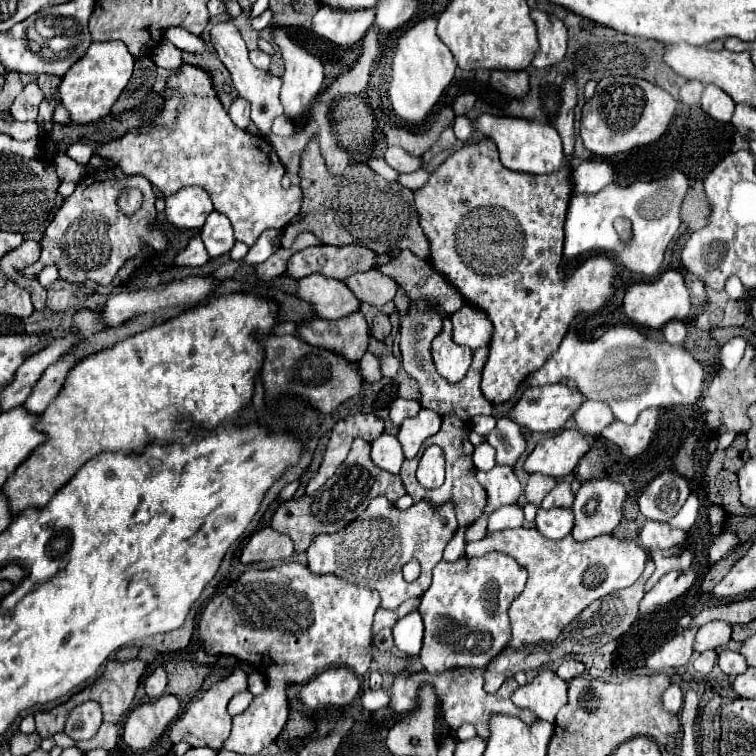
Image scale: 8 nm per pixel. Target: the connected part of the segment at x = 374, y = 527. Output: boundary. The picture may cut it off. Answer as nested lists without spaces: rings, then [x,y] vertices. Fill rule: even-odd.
[[[375,498],[375,500],[371,500],[371,506],[363,512],[363,516],[357,518],[355,522],[351,522],[347,528],[343,528],[335,534],[313,536],[313,542],[305,552],[307,554],[307,568],[315,574],[329,574],[331,572],[351,584],[357,584],[363,588],[373,588],[379,592],[383,608],[397,608],[401,602],[405,602],[413,596],[421,596],[429,588],[431,570],[441,560],[443,548],[453,538],[455,532],[457,532],[457,520],[455,520],[455,512],[453,512],[451,504],[445,504],[445,506],[439,506],[433,510],[423,500],[419,504],[413,504],[409,510],[399,510],[387,498]],[[409,560],[417,560],[421,564],[421,576],[415,582],[405,582],[403,574],[401,574],[401,568]]]

